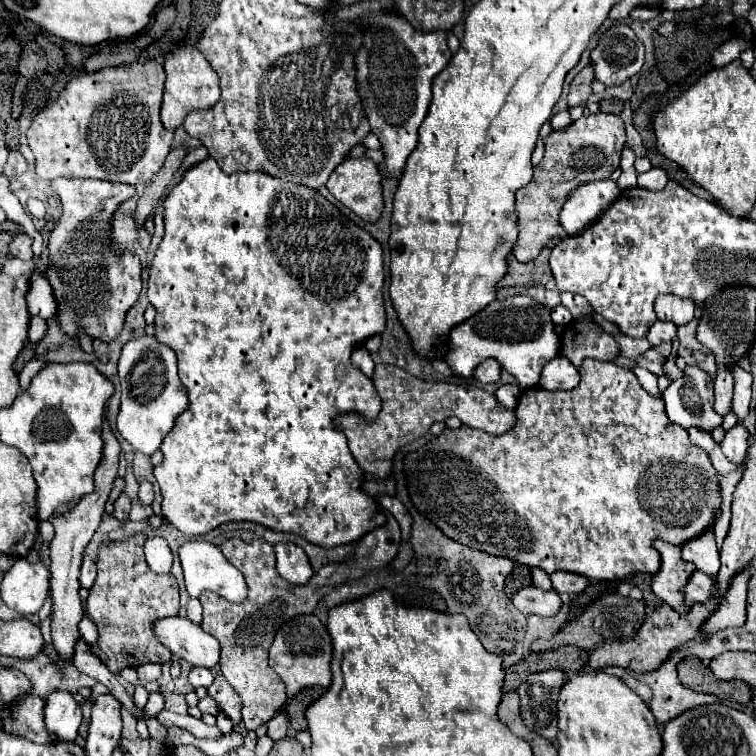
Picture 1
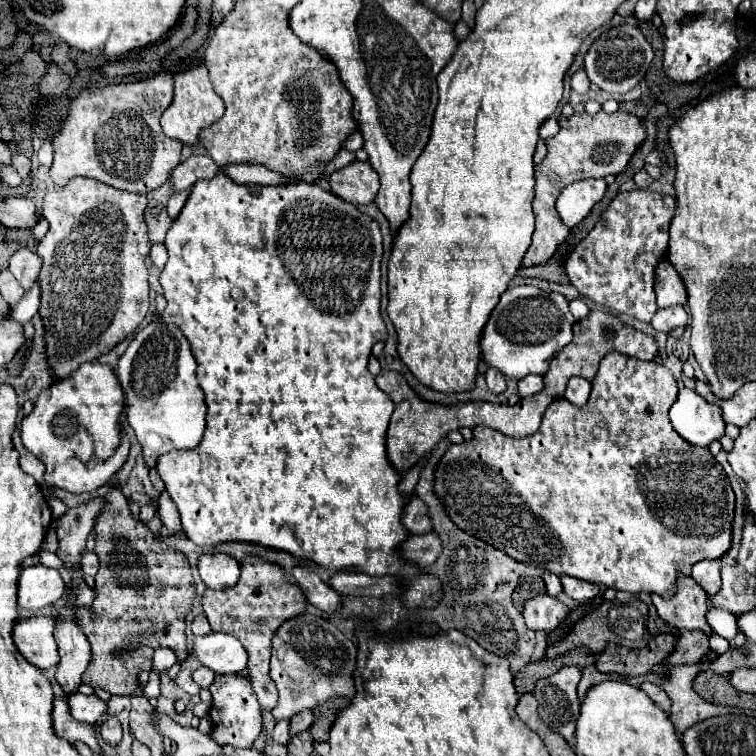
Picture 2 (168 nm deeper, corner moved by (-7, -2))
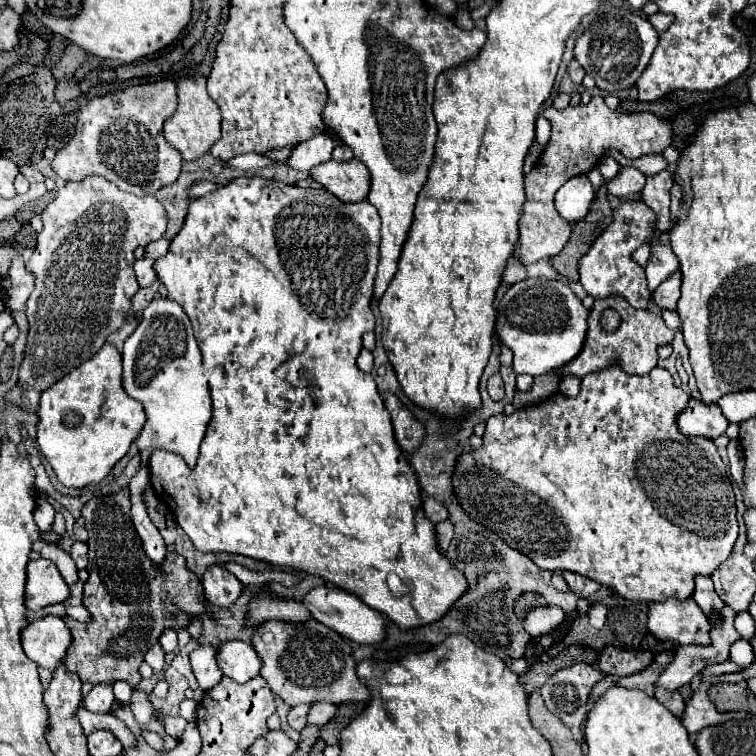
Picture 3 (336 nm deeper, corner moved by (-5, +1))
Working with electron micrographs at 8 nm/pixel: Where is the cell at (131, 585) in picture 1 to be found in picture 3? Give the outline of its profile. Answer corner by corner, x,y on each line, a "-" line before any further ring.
128,490
88,500
82,516
86,518
86,530
90,534
90,562
86,568
90,578
84,584
84,606
90,610
92,622
80,624
64,618
72,632
66,668
78,674
82,682
98,684
98,680
106,680
106,684
114,684
124,680
134,688
142,680
138,666
146,650
158,642
162,630
186,628
194,616
204,612
202,584
200,578
186,568
184,556
176,552
168,552
160,568
154,568
154,564
146,560
146,552
130,518

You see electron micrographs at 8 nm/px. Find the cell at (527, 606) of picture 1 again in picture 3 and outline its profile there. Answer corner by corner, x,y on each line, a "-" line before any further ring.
538,606
538,608
528,612
528,616
524,620
524,630
532,638
538,638
538,636
544,636
550,630
554,630
562,620
564,620
562,608
558,608
558,606
544,606
544,608

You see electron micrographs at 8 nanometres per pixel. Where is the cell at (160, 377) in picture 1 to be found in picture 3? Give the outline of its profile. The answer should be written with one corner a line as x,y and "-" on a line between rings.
168,298
152,300
144,310
144,320
124,342
122,360
124,390
140,400
146,410
146,424
136,438
142,462
148,462
152,450
164,448
184,456
188,466
194,468
212,416
212,400
202,372
202,354
182,306

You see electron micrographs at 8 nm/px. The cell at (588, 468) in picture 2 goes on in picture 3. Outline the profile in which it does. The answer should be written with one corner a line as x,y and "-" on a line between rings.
656,366
646,376
632,376
618,368
586,374
582,378
580,394
574,398
568,398
556,392
540,400
538,404
516,410
512,416
506,416
506,414
492,416
486,422
486,432
482,436
484,444
470,454
462,454
462,460
458,462
454,478
452,478
454,492
460,498
462,508
470,514
470,518
498,532
500,538
506,540
506,544
514,546
522,554
528,554
532,562
542,570
576,572
580,576
586,576
590,580
596,580
604,586
614,588
620,596
628,600
638,600
638,602
658,602
658,600
664,602
668,598
686,600
694,592
694,578
710,576
716,570
716,566
720,566
730,556
732,546
738,538
732,480
726,474
726,466
722,458
718,456
714,442
704,436
684,436
678,430
676,418
686,408
688,402
690,402
690,394
674,386
670,372
660,366

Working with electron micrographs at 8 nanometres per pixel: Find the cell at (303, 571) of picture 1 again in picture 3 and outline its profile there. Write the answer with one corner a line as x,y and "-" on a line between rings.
320,586
320,588
312,588
302,602
306,604
306,608
312,612
312,616
318,622
322,622
330,630
338,632
346,640
352,640
356,644
378,644
386,638
386,620
382,618
382,614
378,610
366,606
358,596
354,596
350,592

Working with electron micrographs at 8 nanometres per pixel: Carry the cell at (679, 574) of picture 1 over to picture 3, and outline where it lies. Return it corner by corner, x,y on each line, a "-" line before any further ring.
668,598
664,602
650,602
648,630
660,642
674,644
710,644
710,622
698,610
694,598
676,600

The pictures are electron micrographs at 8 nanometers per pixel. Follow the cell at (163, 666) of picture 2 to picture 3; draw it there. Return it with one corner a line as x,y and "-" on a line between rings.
166,628
166,630
162,632
162,636
160,636
160,644
162,644
162,648
164,648
164,652
166,652
166,654
168,654
168,652
174,652
174,650
178,648
176,630
170,630
170,628

